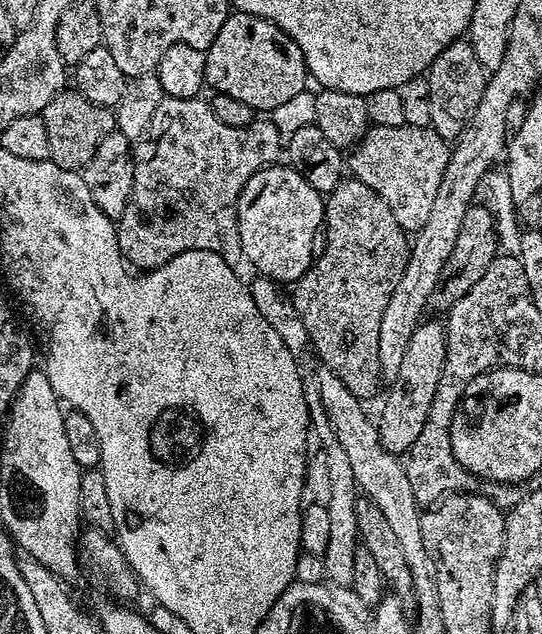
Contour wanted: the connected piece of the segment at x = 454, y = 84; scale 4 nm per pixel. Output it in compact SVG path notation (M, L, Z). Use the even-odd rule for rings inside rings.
M457 39L447 45L432 61L428 72L432 89L432 121L430 126L440 137L448 141L457 140L462 134L470 118L474 116L476 105L480 105L480 97L486 88L488 71L482 67L473 53L472 45L465 39Z

